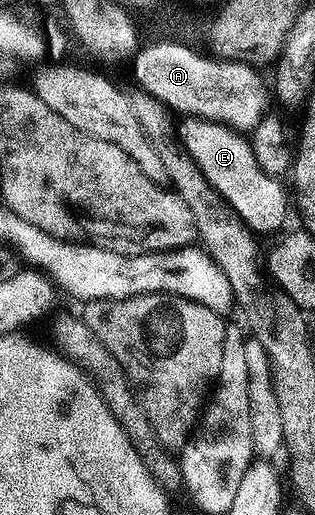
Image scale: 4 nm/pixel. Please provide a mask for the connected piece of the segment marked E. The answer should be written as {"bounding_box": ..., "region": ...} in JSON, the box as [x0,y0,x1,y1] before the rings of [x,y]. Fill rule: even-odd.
{"bounding_box":[175,118,291,234],"region":[[[185,118],[180,122],[182,124],[177,130],[175,128],[176,139],[197,164],[210,188],[229,205],[246,228],[254,234],[280,233],[285,211],[291,208],[291,200],[287,195],[286,185],[284,188],[278,177],[272,176],[267,170],[263,170],[263,166],[259,166],[252,143],[228,124],[216,124],[200,118]]]}

